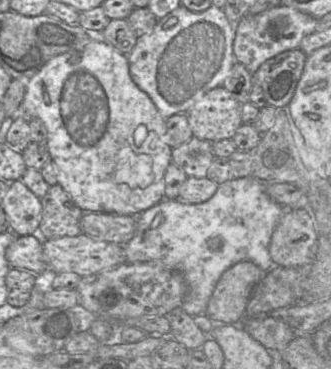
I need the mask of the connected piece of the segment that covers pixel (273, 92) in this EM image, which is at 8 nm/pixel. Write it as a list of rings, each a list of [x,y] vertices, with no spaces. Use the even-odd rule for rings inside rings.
[[[300,49],[282,52],[262,63],[253,74],[263,90],[268,105],[288,106],[301,77],[307,55]]]

